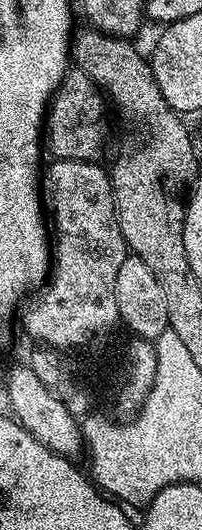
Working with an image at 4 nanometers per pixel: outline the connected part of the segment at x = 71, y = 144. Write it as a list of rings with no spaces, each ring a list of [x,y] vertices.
[[[77,66],[68,67],[55,90],[55,95],[51,97],[51,102],[47,106],[45,117],[45,148],[56,160],[94,160],[102,161],[103,151],[107,148],[107,108],[109,112],[109,101],[100,92],[99,87]]]

